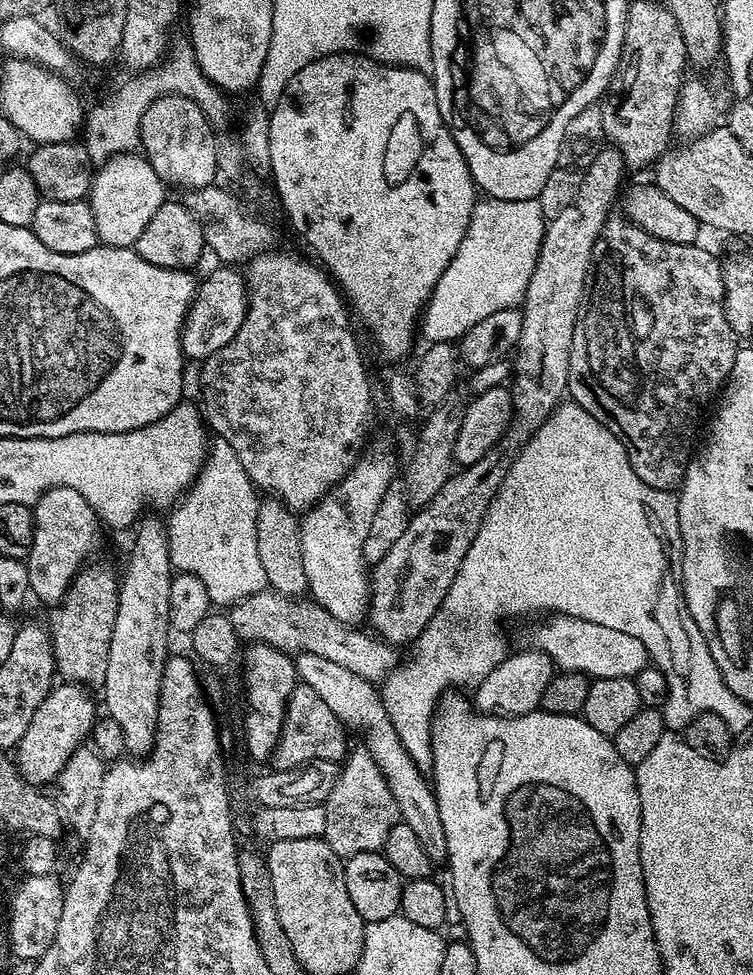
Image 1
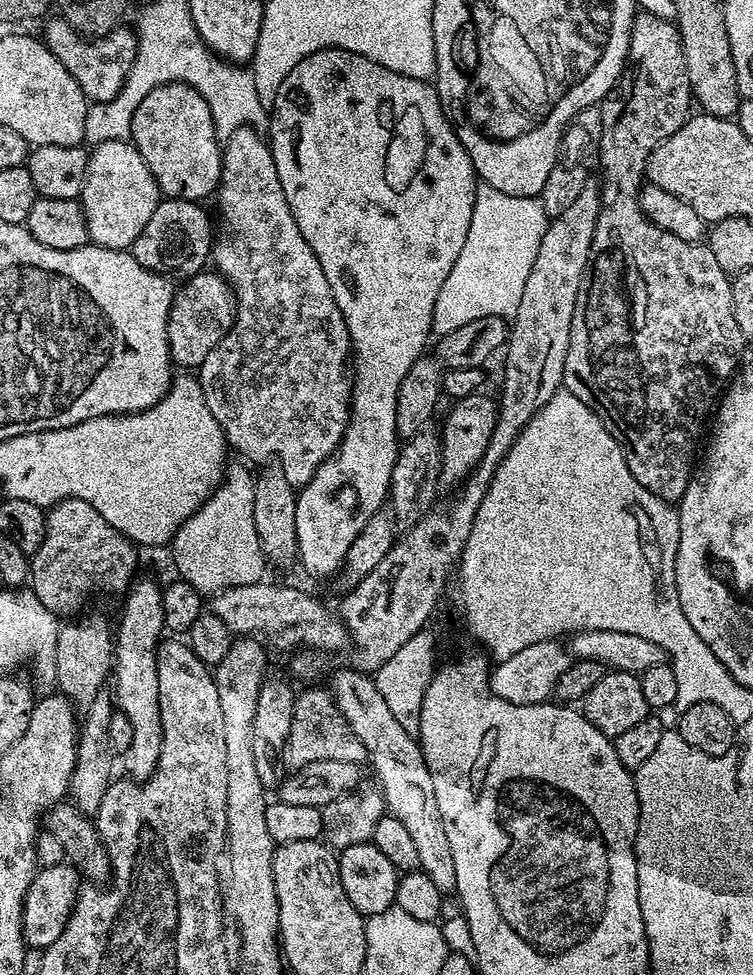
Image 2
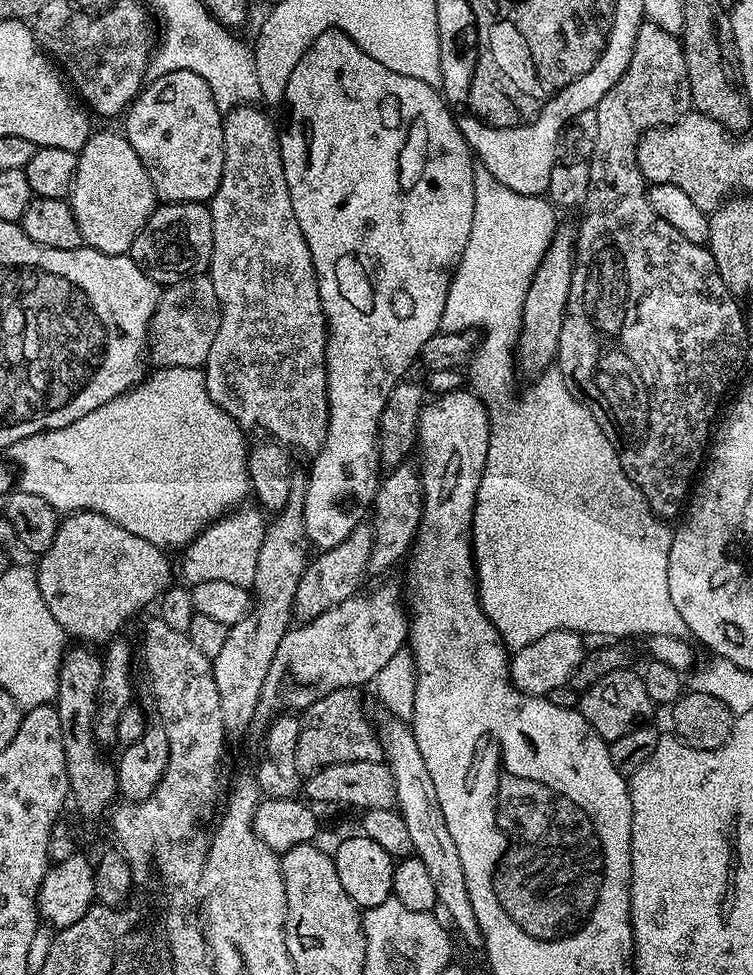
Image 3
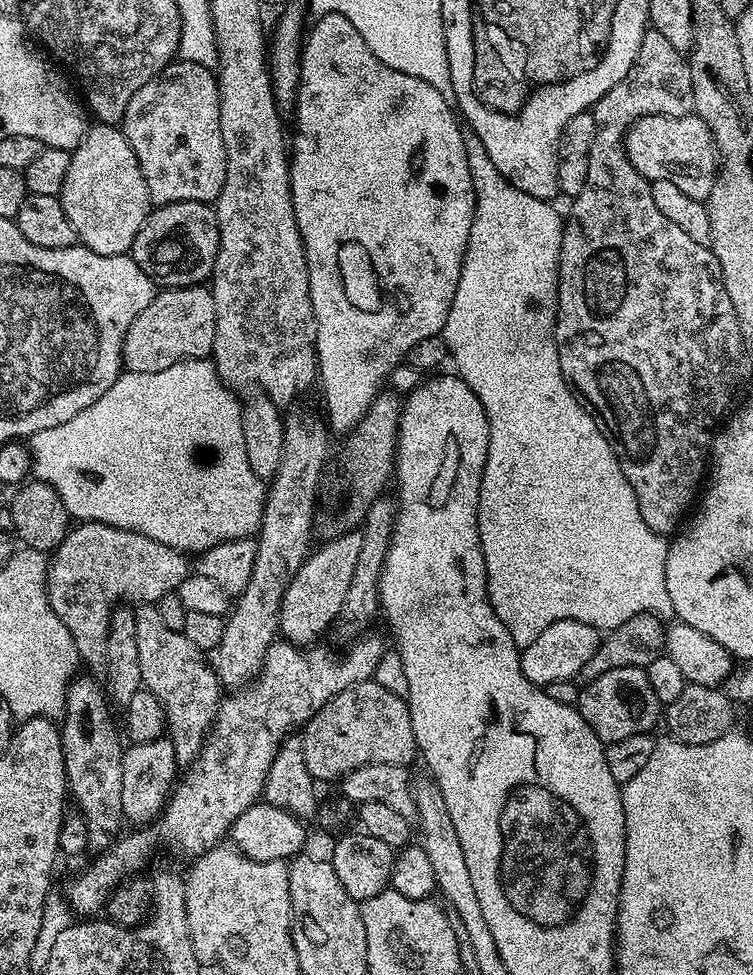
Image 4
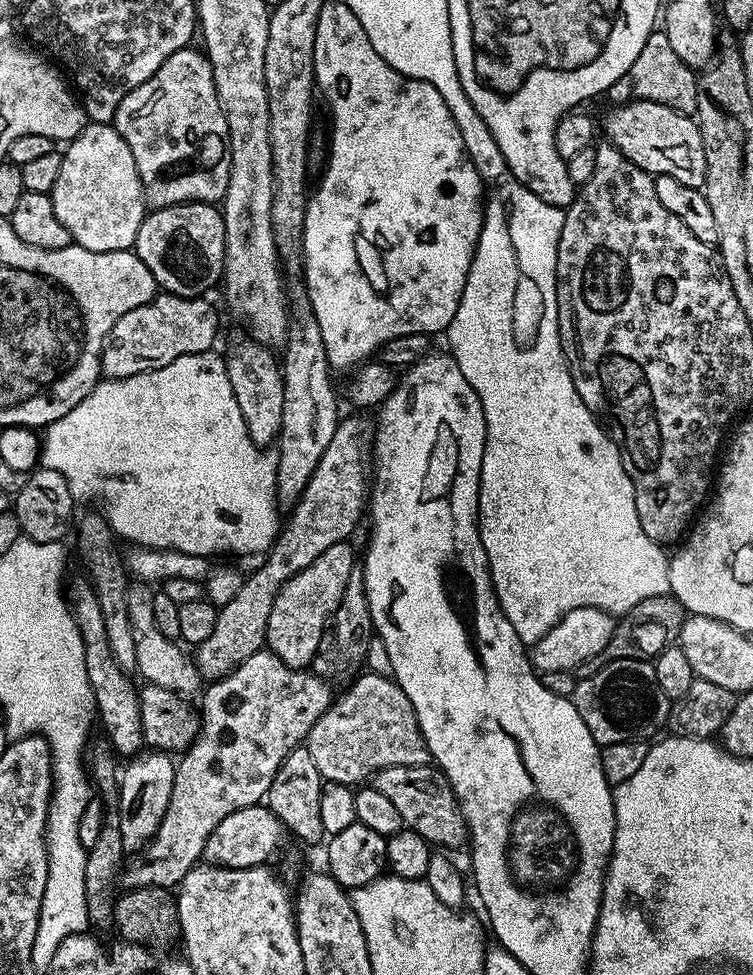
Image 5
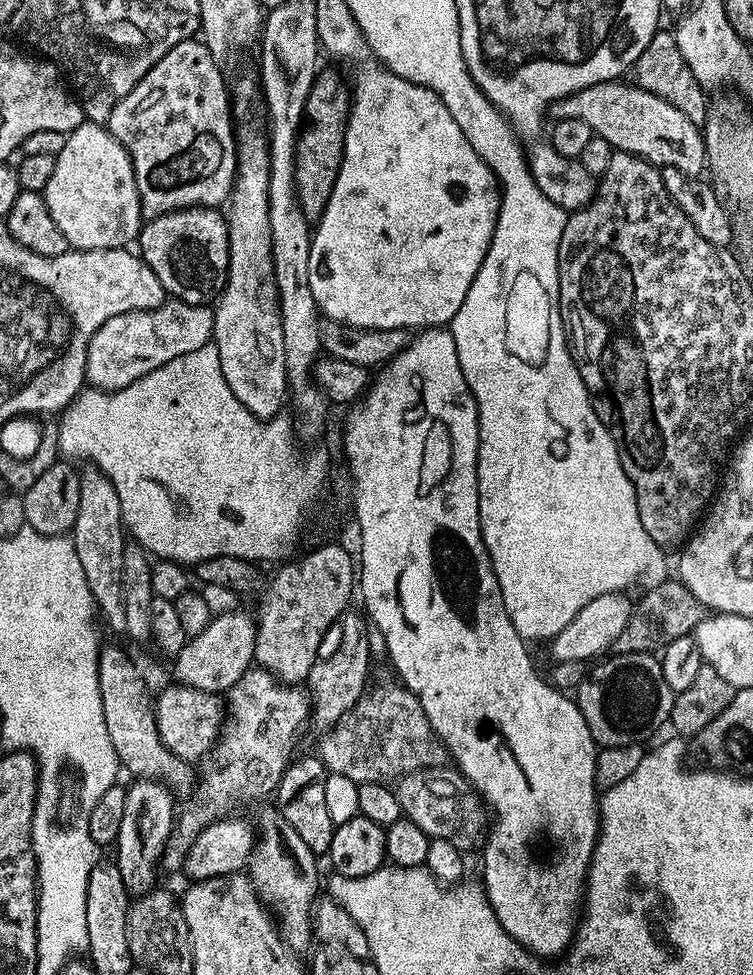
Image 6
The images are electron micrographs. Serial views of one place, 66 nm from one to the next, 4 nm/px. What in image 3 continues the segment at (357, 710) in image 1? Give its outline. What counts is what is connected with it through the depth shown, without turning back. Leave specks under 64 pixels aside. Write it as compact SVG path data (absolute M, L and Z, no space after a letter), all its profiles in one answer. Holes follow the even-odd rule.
M395 718L387 719L386 722L378 730L382 756L394 774L396 808L410 830L413 853L426 865L434 885L437 905L452 915L461 938L470 947L483 949L482 930L478 926L478 918L474 916L474 906L470 903L470 890L466 890L466 874L462 870L462 861L458 859L454 838L446 827L446 818L442 818L442 806L438 806L438 793L434 790L430 770L426 770L426 762L422 762L422 753L418 750L418 742L414 742L411 727L405 721Z

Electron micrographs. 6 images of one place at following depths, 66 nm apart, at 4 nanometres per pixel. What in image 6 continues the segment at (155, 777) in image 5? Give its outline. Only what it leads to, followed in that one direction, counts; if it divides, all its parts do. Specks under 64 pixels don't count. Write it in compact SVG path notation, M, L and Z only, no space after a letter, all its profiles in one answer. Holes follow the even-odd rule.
M136 778L131 782L133 784L126 788L121 825L114 843L114 859L129 893L143 894L153 891L157 883L156 868L158 872L164 859L164 847L174 827L174 796L159 780Z

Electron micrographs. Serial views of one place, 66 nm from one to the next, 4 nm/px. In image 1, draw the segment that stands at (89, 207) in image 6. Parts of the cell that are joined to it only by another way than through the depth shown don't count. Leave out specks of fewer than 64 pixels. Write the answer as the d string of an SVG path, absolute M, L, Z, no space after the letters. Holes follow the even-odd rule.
M123 152L95 169L90 203L94 210L96 235L101 245L110 248L131 248L142 230L158 214L158 206L166 202L166 185L154 174L154 166L136 152Z

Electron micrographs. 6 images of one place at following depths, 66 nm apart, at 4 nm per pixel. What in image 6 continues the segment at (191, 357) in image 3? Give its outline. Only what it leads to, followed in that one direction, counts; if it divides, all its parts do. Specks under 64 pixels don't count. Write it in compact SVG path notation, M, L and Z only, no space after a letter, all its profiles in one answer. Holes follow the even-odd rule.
M168 298L159 308L134 310L106 318L88 343L85 381L102 392L117 392L138 382L138 378L166 366L166 362L174 362L174 358L182 358L182 354L190 354L190 350L210 343L214 330L212 314L213 309L208 304L187 304Z

